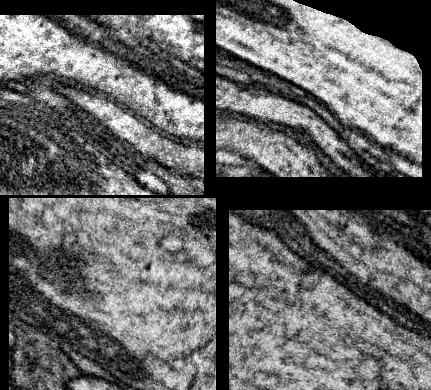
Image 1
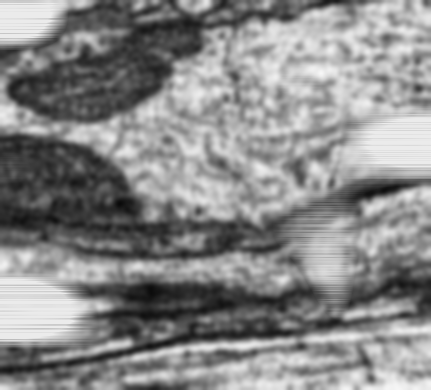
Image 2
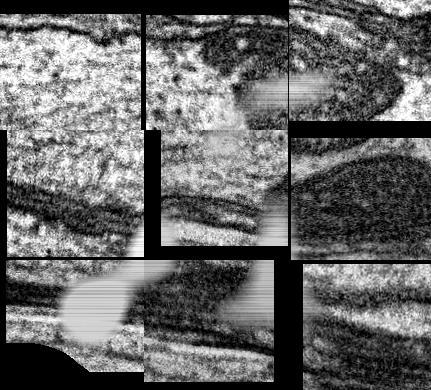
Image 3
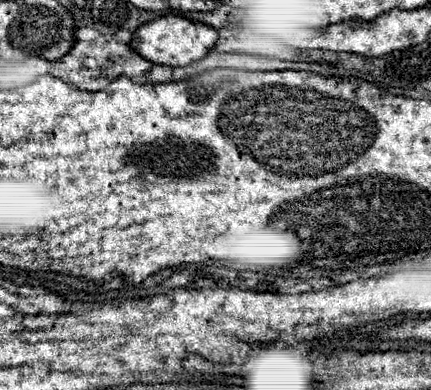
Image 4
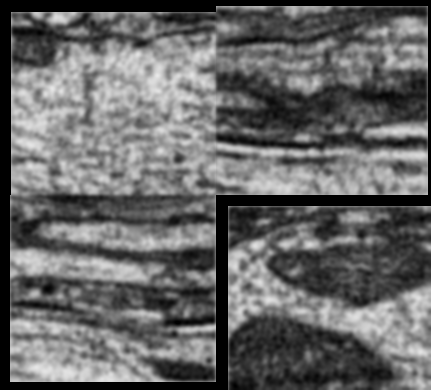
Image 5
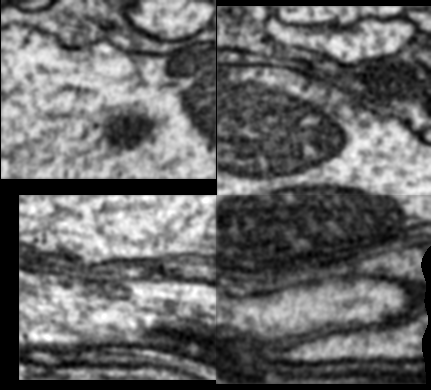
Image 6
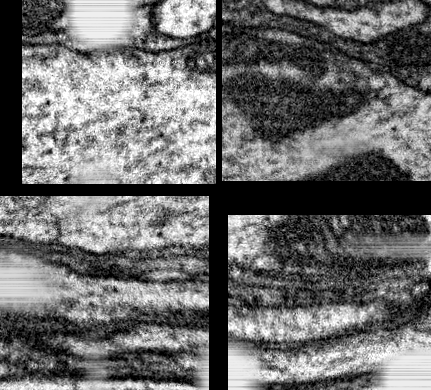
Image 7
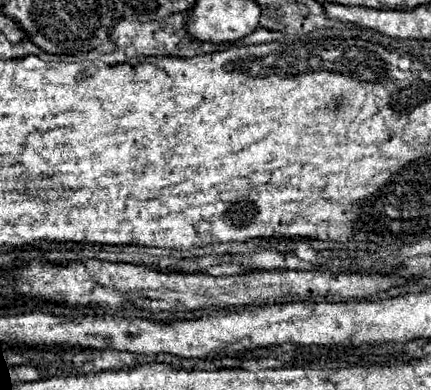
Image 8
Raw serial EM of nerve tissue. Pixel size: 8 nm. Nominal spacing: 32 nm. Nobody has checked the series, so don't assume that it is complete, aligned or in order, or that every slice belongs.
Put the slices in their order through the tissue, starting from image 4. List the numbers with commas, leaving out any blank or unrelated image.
4, 6, 3, 2, 5, 7, 1, 8

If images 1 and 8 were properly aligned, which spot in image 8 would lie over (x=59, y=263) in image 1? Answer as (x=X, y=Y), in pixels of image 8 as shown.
(x=346, y=111)

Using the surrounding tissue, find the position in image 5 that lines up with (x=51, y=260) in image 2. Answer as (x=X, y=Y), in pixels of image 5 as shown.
(x=101, y=231)

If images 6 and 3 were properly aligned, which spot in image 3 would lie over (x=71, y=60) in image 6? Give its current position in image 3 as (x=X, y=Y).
(x=103, y=55)

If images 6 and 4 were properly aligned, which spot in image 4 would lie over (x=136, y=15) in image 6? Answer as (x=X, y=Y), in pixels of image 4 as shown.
(x=143, y=42)

